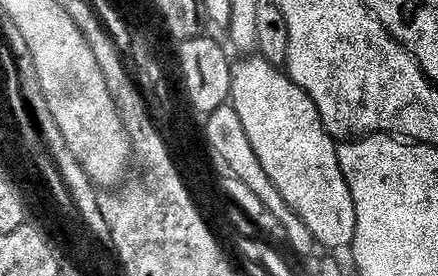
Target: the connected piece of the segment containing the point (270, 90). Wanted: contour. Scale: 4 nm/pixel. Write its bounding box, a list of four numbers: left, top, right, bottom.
[230,56,358,252]

